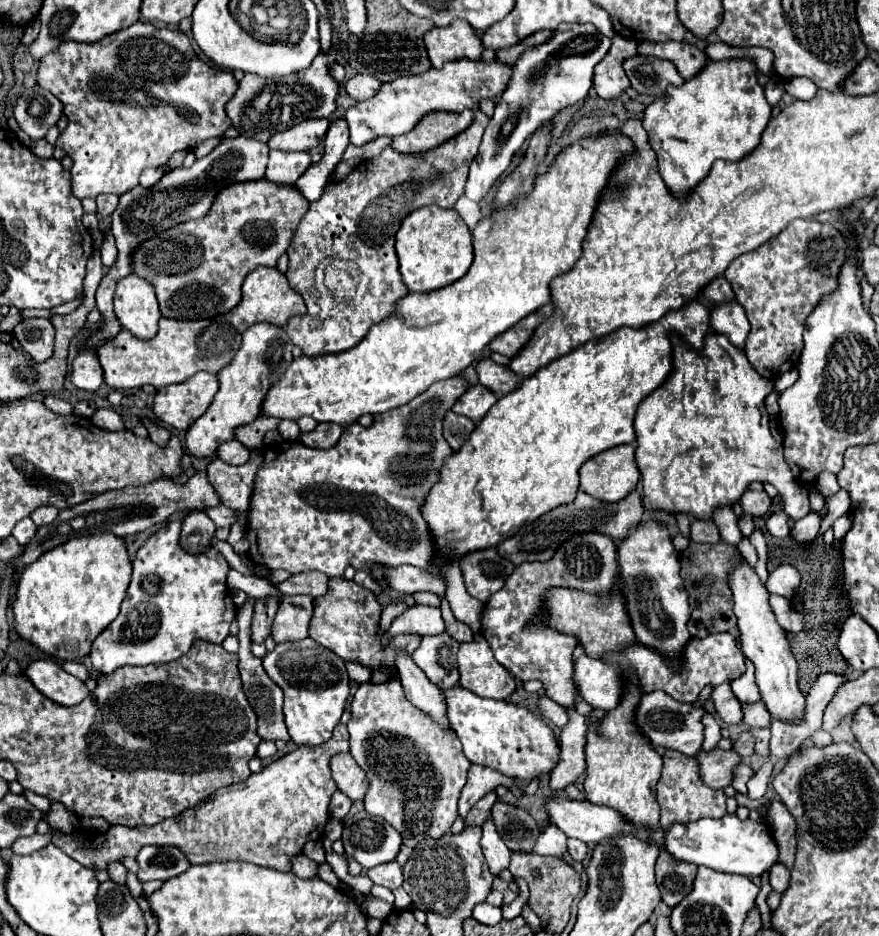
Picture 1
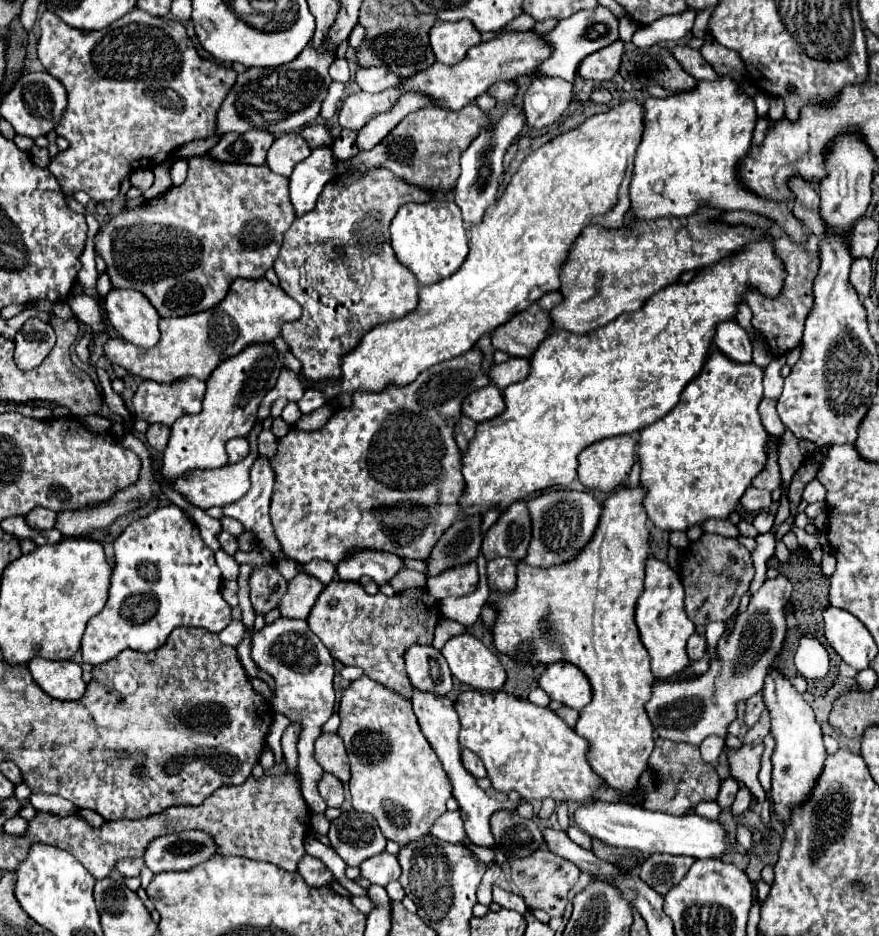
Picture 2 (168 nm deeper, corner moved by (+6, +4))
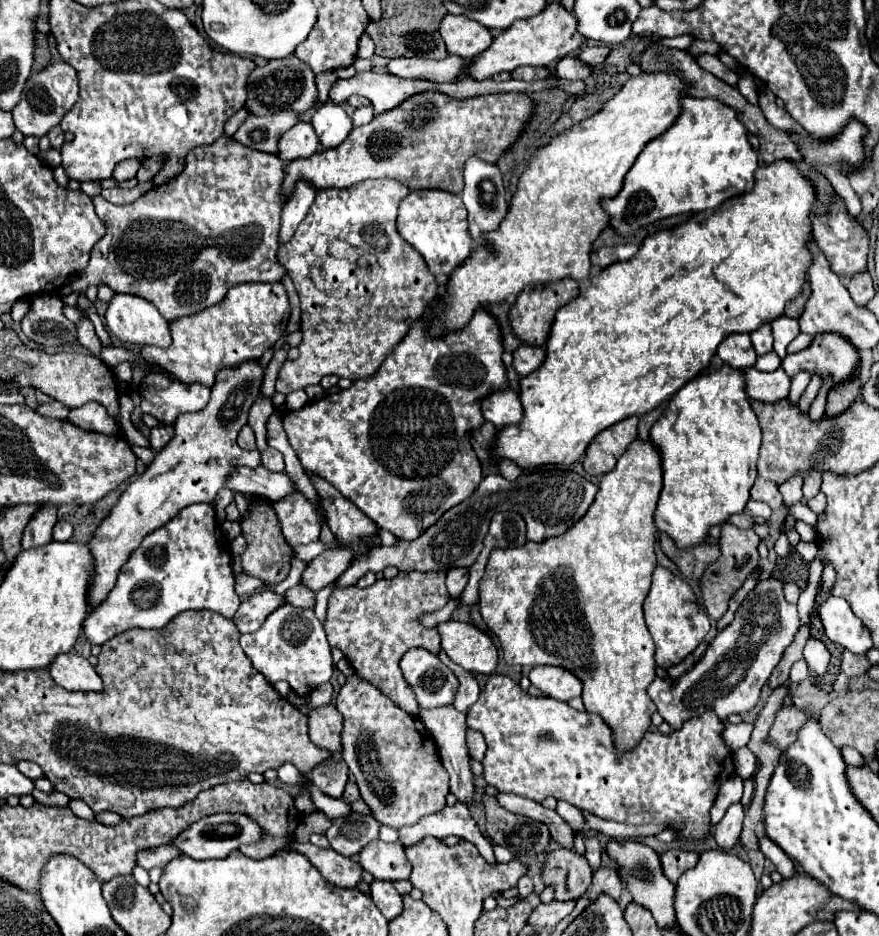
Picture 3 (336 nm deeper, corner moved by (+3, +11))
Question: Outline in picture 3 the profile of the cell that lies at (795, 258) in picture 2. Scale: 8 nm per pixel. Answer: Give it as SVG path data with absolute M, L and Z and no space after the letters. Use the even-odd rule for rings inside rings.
M805 284L803 294L801 294L797 300L793 300L791 304L787 304L787 308L785 308L785 316L799 318L799 314L803 312L803 306L805 306L805 300L807 300L807 298L809 298L809 284Z

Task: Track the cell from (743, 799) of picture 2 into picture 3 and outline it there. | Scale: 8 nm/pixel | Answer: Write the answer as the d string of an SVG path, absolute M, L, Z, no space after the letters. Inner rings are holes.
M740 802L731 804L723 816L723 820L715 826L713 838L723 848L729 850L739 842L739 834L742 832L742 825L745 816L744 806Z

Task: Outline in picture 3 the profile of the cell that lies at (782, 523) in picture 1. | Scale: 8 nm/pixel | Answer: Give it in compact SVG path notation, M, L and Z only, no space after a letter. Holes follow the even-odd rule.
M749 500L747 510L749 510L749 514L753 514L753 516L755 516L755 518L759 518L759 520L769 520L769 516L771 516L771 508L769 508L765 502Z

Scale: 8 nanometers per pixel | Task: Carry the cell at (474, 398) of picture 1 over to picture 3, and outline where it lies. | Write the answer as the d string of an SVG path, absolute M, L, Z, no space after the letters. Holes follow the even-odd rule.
M511 388L493 392L487 400L483 400L483 416L497 428L519 424L523 418L521 400Z

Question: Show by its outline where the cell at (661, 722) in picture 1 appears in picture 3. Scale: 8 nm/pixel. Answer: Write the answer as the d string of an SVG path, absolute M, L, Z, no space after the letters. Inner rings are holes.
M767 578L759 582L735 612L735 620L709 642L705 656L695 664L693 670L677 680L655 678L651 682L647 692L657 706L657 712L663 716L665 722L671 724L671 728L679 730L685 720L703 714L709 708L713 708L717 716L721 716L721 720L727 720L729 714L743 714L751 710L759 700L763 684L769 680L773 668L779 664L785 648L793 642L797 628L797 604L789 604L785 600L781 580ZM663 690L673 694L671 704L663 704L659 700L659 692Z

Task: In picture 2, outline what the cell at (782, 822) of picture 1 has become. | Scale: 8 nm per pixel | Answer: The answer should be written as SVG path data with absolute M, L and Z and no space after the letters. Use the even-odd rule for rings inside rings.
M742 745L740 749L728 749L728 763L730 776L743 782L760 803L766 799L764 789L760 787L758 773L761 766L762 751L764 745ZM742 775L742 777L740 777Z

